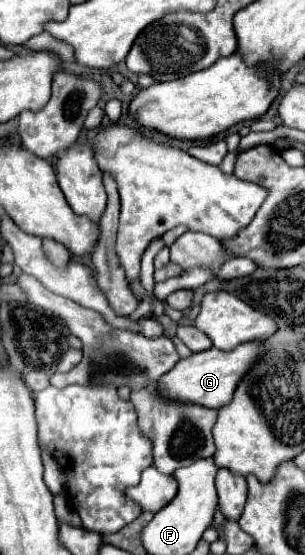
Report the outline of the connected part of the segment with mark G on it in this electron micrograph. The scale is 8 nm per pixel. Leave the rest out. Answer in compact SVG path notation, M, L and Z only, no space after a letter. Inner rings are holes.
M266 339L242 343L242 345L238 345L234 351L220 351L220 349L212 347L212 349L194 353L194 355L190 355L188 359L180 359L172 371L168 371L166 375L162 375L162 379L158 379L156 389L158 389L160 395L166 395L168 399L180 399L180 401L186 401L186 403L192 401L192 403L202 403L204 407L220 409L220 407L224 407L224 405L228 405L228 403L232 401L232 395L234 395L238 383L242 381L242 377L258 363L258 359L260 359L258 355L262 355L262 343L266 343Z

